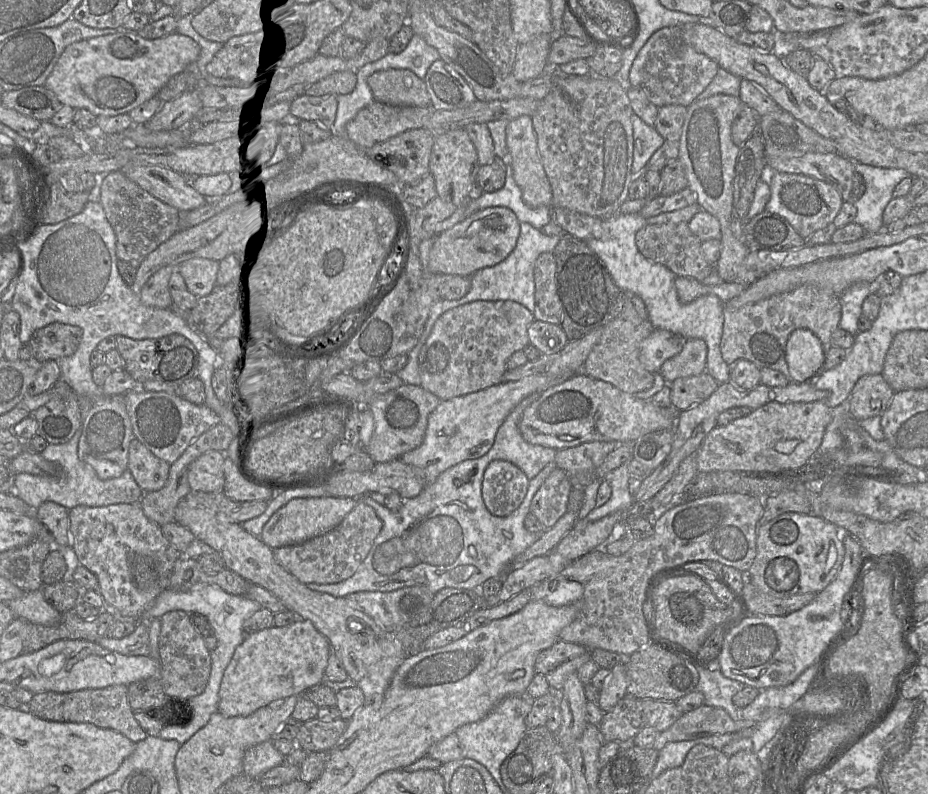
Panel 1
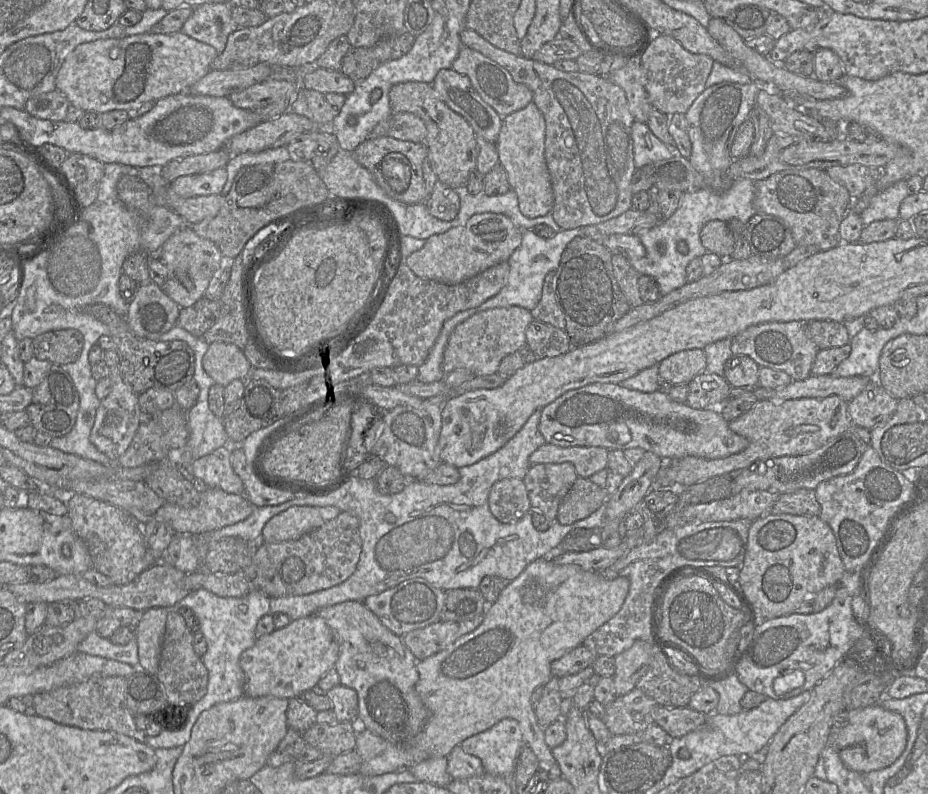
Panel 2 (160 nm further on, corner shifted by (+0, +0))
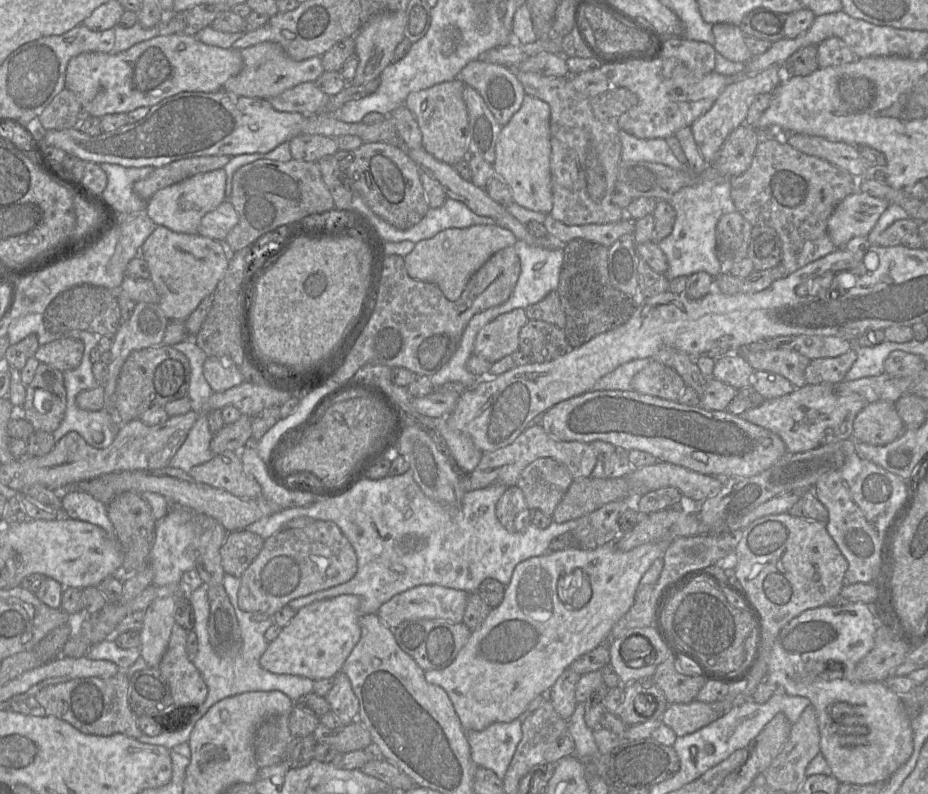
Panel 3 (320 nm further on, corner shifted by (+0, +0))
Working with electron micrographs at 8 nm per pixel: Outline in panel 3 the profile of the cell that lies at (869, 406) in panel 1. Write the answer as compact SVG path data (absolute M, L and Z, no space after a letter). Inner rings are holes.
M888 401L868 402L853 423L852 439L875 446L887 445L905 430L895 404Z

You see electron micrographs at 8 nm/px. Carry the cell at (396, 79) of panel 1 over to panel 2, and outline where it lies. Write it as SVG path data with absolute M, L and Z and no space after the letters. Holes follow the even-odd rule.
M408 81L395 84L389 91L389 100L393 112L410 112L423 120L426 126L425 144L438 180L456 190L464 190L469 174L476 169L478 156L476 135L469 123L461 115L449 108L429 83Z

